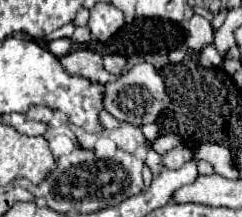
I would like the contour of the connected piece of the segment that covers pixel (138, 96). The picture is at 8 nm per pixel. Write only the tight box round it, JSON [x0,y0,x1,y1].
[105,63,171,127]

